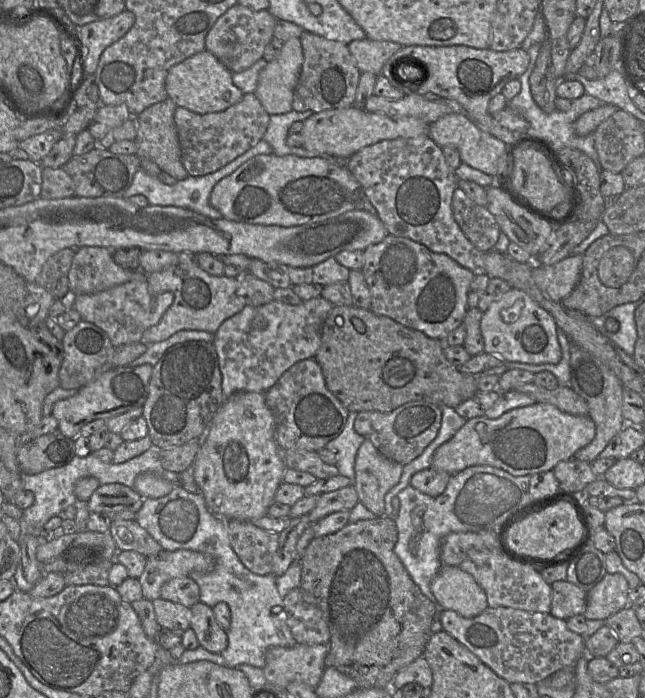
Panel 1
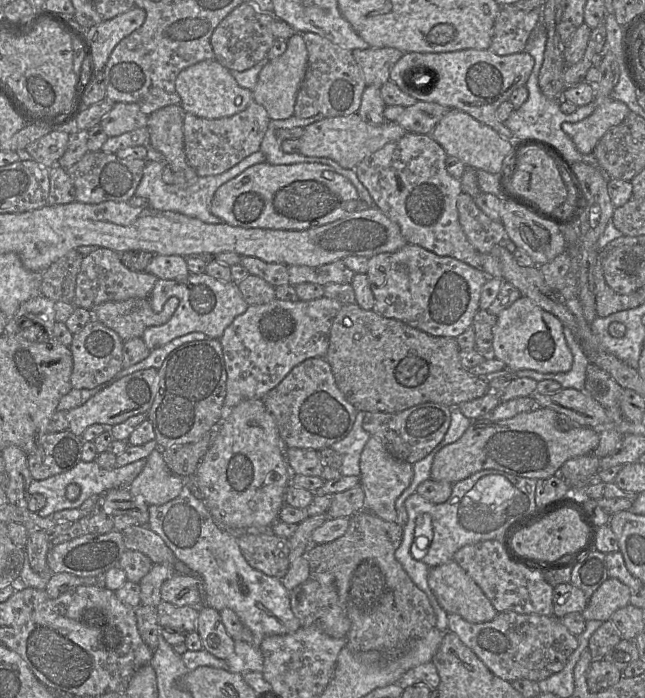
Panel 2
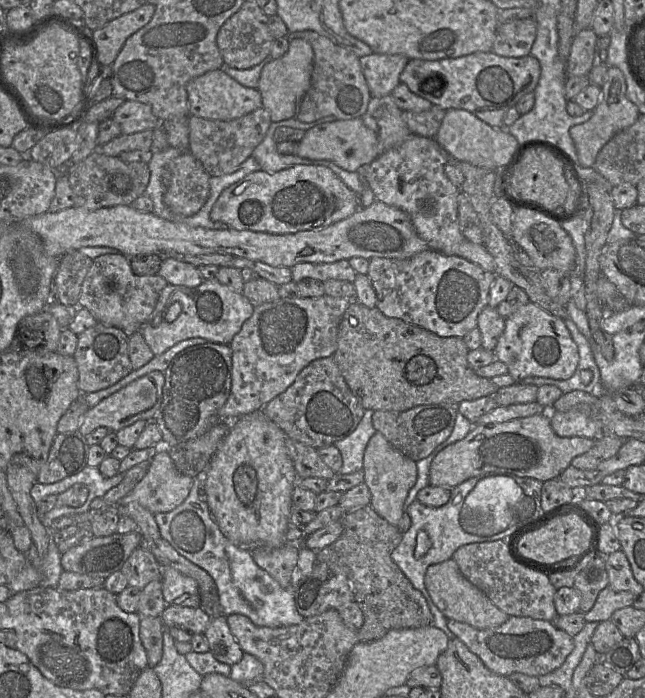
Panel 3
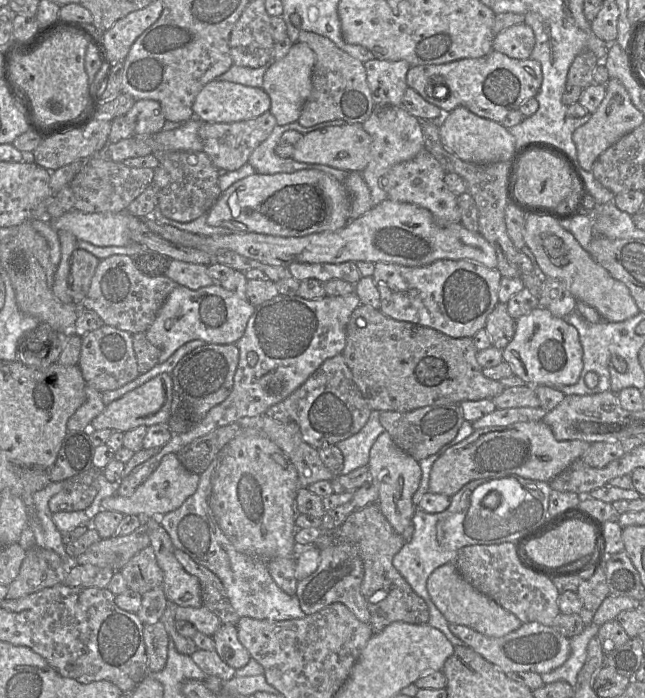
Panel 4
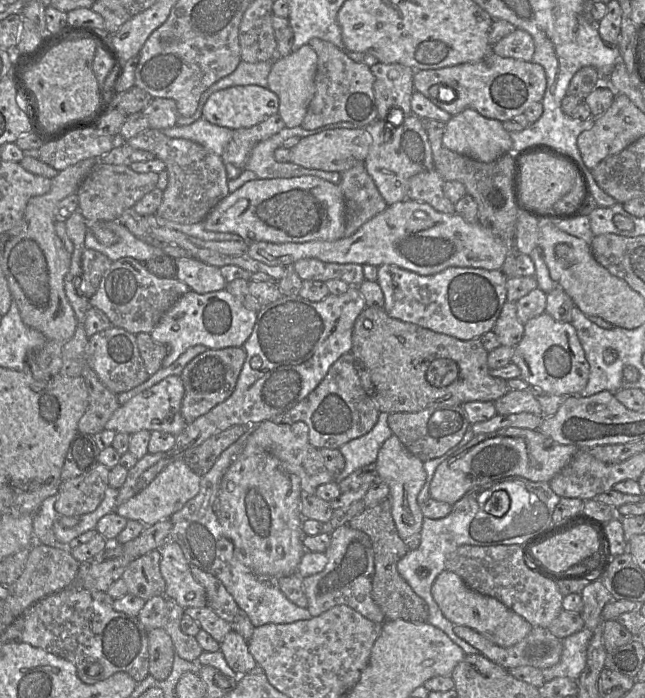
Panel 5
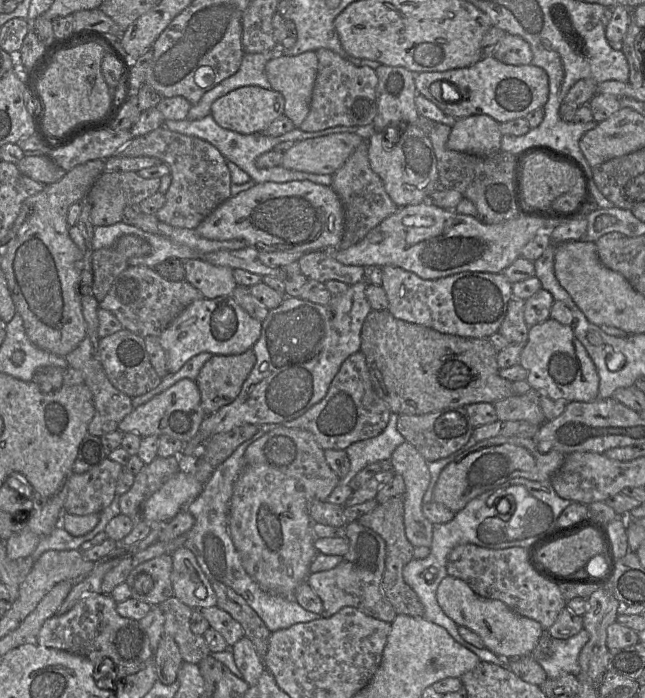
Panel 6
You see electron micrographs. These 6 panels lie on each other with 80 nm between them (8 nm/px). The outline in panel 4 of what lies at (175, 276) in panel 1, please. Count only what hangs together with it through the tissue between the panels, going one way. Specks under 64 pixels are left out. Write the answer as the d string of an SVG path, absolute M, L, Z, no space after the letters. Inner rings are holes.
M219 283L191 290L178 285L172 290L159 309L154 322L145 331L146 338L161 351L159 363L165 362L180 346L192 341L203 340L207 344L236 344L243 336L248 320L254 313L255 306L248 300L240 299L234 292L223 288Z

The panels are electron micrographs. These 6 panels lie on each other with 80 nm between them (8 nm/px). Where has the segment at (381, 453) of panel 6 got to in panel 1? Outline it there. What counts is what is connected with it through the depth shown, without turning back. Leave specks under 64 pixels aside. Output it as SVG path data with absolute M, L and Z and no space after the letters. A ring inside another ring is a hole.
M349 412L346 425L341 434L327 443L325 446L329 451L333 451L337 458L338 472L354 482L355 479L355 459L357 451L365 438L359 435L354 429L354 421L359 412Z

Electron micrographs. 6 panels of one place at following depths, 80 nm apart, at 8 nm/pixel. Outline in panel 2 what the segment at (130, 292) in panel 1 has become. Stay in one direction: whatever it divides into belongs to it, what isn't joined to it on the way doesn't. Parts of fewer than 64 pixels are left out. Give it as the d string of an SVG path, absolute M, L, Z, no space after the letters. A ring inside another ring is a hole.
M171 297L159 313L155 313L145 298L108 301L92 308L94 320L114 330L123 341L141 337L146 328L166 323L178 308L179 300Z

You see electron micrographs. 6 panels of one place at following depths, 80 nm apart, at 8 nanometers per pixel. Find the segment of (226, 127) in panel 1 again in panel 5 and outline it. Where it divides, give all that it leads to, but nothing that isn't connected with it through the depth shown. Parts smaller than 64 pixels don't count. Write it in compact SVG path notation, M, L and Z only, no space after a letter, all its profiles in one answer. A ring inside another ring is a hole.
M277 113L252 127L234 130L231 141L221 155L224 164L231 163L238 168L246 169L245 164L252 149L285 127L283 119Z

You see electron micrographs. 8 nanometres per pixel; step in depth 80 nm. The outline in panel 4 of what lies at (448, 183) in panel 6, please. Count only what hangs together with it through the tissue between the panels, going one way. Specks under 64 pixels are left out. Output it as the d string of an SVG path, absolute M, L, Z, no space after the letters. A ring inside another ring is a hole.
M422 121L424 147L441 164L445 172L458 174L465 182L466 192L473 198L478 211L479 233L491 244L497 255L497 267L503 277L521 279L525 288L536 298L542 295L542 277L535 273L523 273L517 264L519 250L513 245L506 228L505 208L509 203L507 182L509 161L500 161L490 164L474 164L466 162L451 153L442 144L439 137L439 126L431 121Z

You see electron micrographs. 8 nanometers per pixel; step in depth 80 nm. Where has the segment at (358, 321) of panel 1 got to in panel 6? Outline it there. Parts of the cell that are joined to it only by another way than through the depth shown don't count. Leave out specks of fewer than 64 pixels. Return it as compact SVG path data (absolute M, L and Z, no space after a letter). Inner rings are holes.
M371 310L361 329L361 346L377 395L392 413L423 415L473 403L496 403L515 394L512 382L499 375L498 350L489 339L461 337L394 317L388 310Z

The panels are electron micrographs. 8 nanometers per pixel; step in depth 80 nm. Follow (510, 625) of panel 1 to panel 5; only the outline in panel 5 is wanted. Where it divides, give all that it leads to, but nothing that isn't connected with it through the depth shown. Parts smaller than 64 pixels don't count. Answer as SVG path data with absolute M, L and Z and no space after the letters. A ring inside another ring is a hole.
M454 625L453 631L459 638L476 648L483 656L505 669L519 666L532 666L541 670L550 668L560 661L563 651L562 640L554 636L548 628L533 627L523 640L508 648L500 647L492 643L467 626Z

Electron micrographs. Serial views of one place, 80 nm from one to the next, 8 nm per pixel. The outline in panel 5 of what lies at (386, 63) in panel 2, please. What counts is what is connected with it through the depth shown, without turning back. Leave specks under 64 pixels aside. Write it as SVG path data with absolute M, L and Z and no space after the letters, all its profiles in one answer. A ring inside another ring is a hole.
M377 62L370 67L375 77L373 91L377 108L377 118L385 120L392 108L412 113L411 97L414 92L413 75L415 70L402 64Z

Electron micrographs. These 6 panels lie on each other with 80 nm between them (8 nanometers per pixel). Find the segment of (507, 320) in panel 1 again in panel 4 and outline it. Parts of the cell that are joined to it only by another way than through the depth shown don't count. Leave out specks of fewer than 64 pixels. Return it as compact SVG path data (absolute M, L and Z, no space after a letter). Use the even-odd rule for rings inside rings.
M544 307L515 320L515 334L502 354L513 374L532 386L572 385L578 382L583 370L583 349L577 329Z

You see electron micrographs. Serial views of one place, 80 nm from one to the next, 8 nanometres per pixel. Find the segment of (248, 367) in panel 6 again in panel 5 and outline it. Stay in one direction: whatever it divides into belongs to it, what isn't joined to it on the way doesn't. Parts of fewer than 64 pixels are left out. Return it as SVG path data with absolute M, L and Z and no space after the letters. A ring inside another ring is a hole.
M243 346L207 349L184 367L179 377L184 386L181 414L187 424L194 422L198 417L206 414L231 396L246 357Z

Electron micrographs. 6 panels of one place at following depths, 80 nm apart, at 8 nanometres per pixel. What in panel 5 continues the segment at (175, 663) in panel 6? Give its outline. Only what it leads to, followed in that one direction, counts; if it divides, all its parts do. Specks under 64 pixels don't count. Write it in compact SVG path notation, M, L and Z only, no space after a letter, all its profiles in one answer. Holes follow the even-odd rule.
M163 628L148 631L149 674L156 680L165 680L172 671L176 654L171 637Z

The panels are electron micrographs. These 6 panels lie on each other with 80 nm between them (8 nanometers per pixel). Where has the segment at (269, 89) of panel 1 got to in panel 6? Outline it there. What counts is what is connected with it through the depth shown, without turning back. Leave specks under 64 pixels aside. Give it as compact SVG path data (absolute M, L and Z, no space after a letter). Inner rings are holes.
M315 51L303 52L297 56L275 54L265 65L265 74L274 91L280 92L284 99L284 115L299 128L310 112L312 92L318 71L318 57Z

